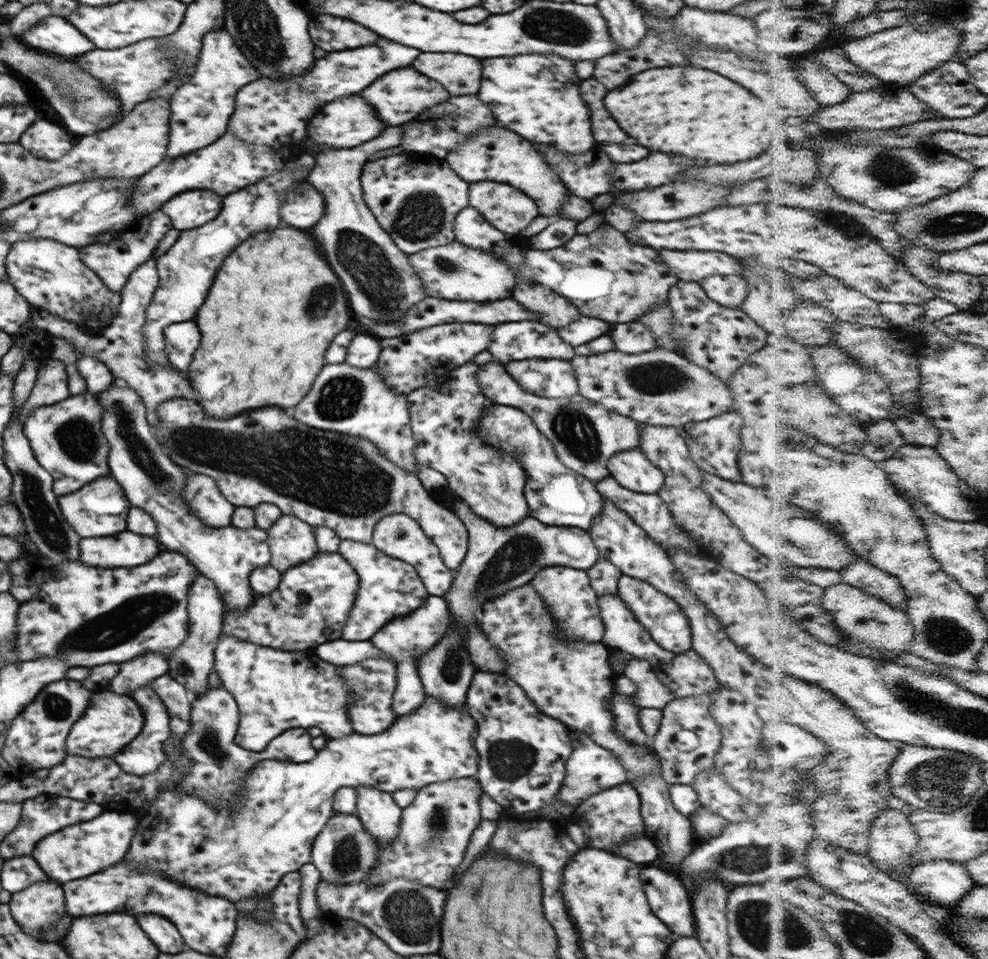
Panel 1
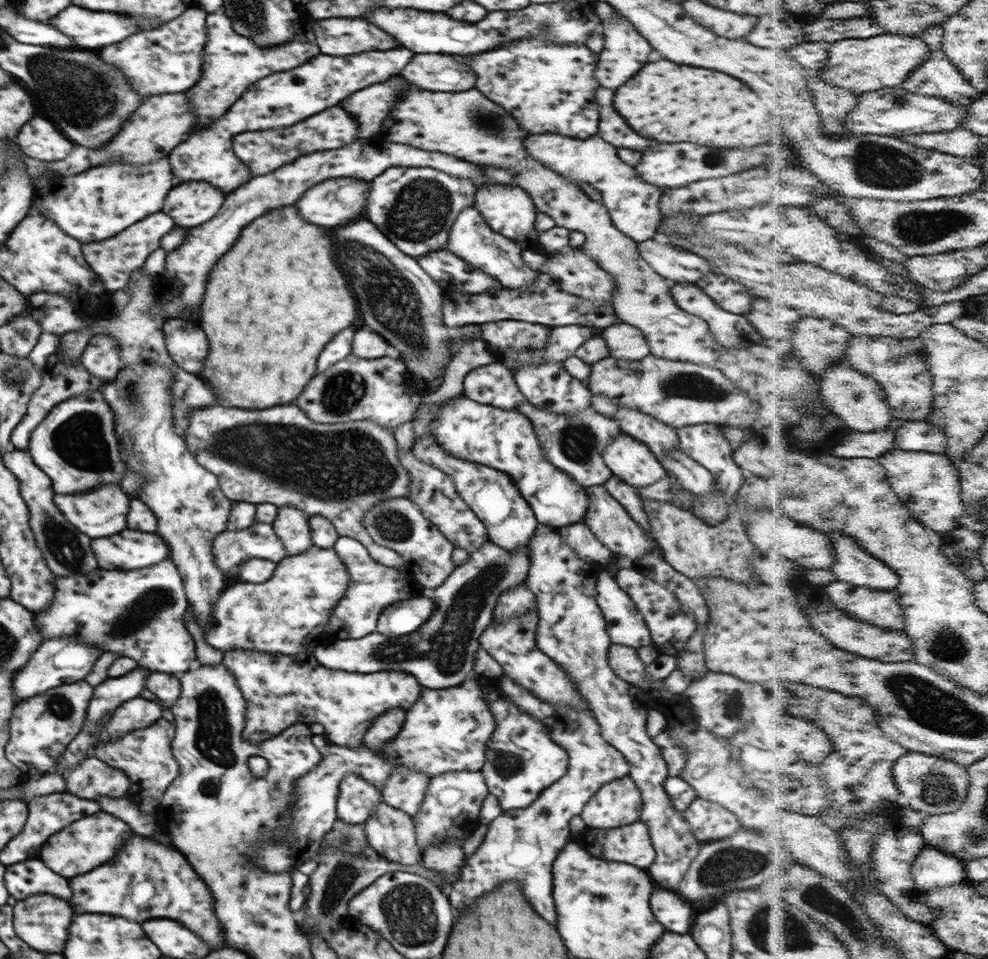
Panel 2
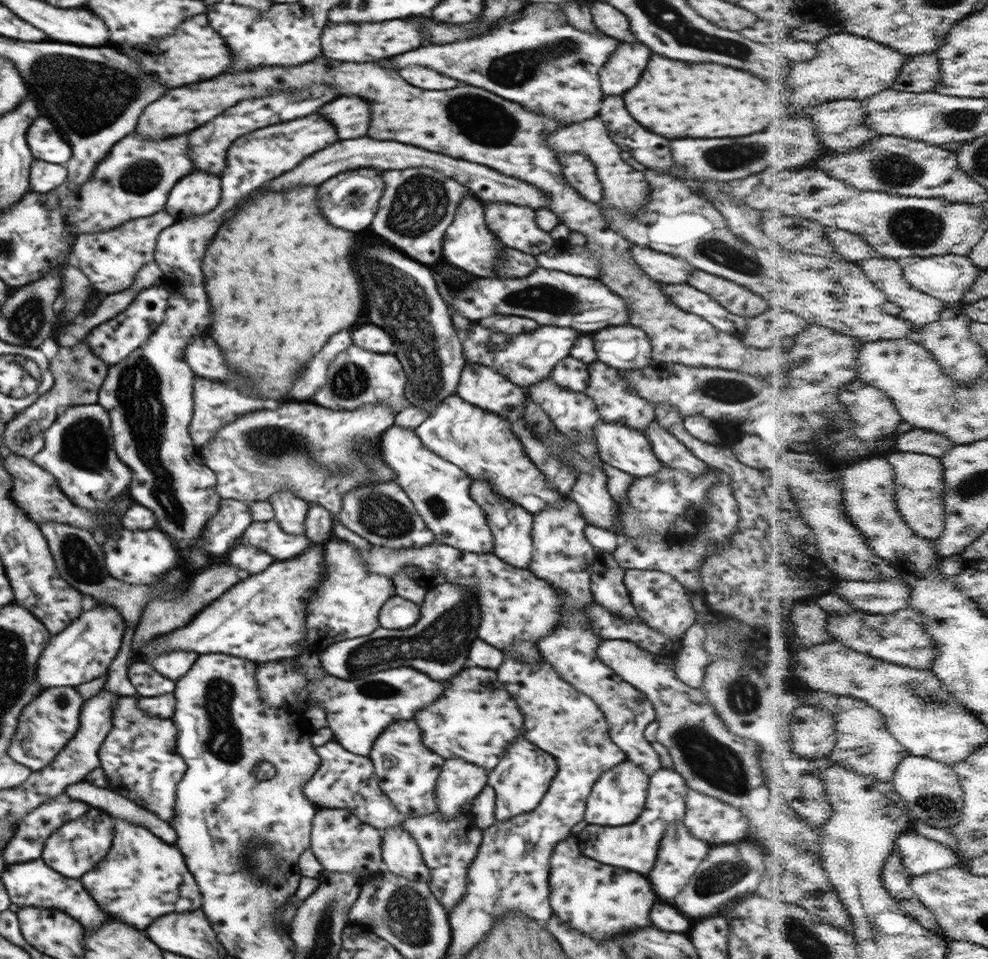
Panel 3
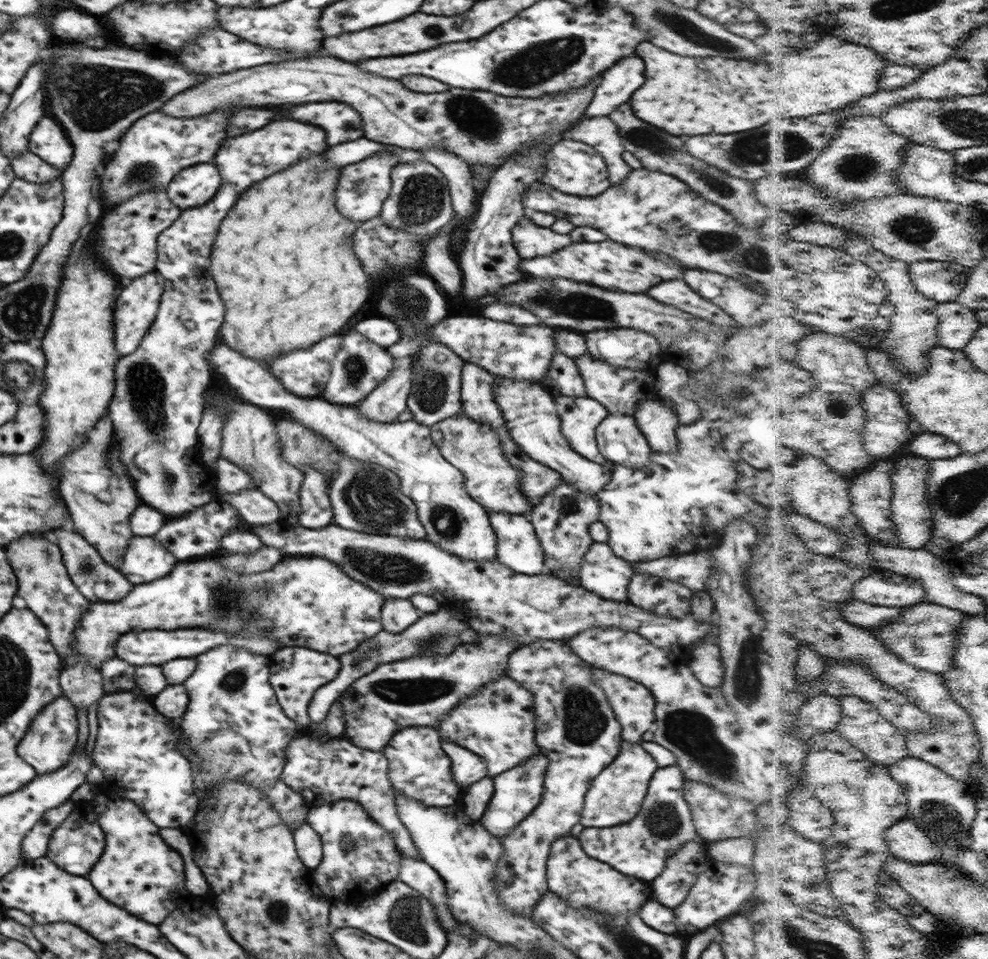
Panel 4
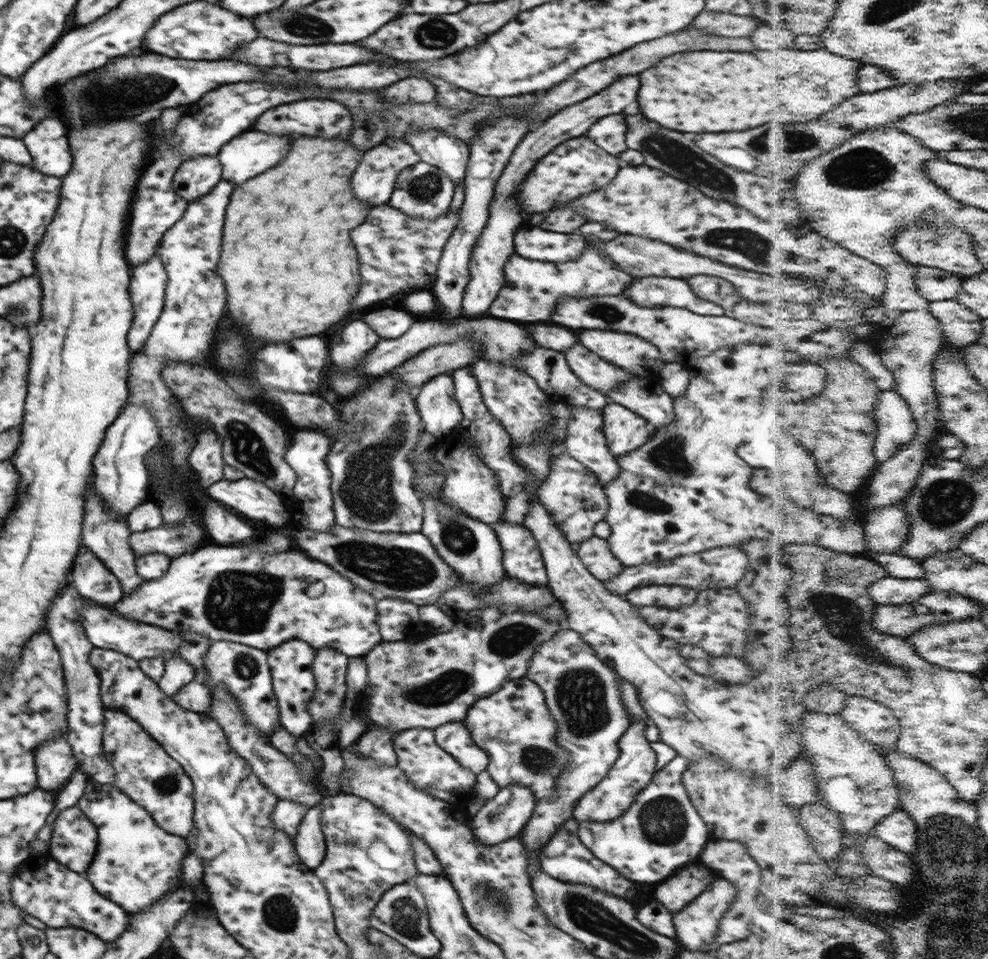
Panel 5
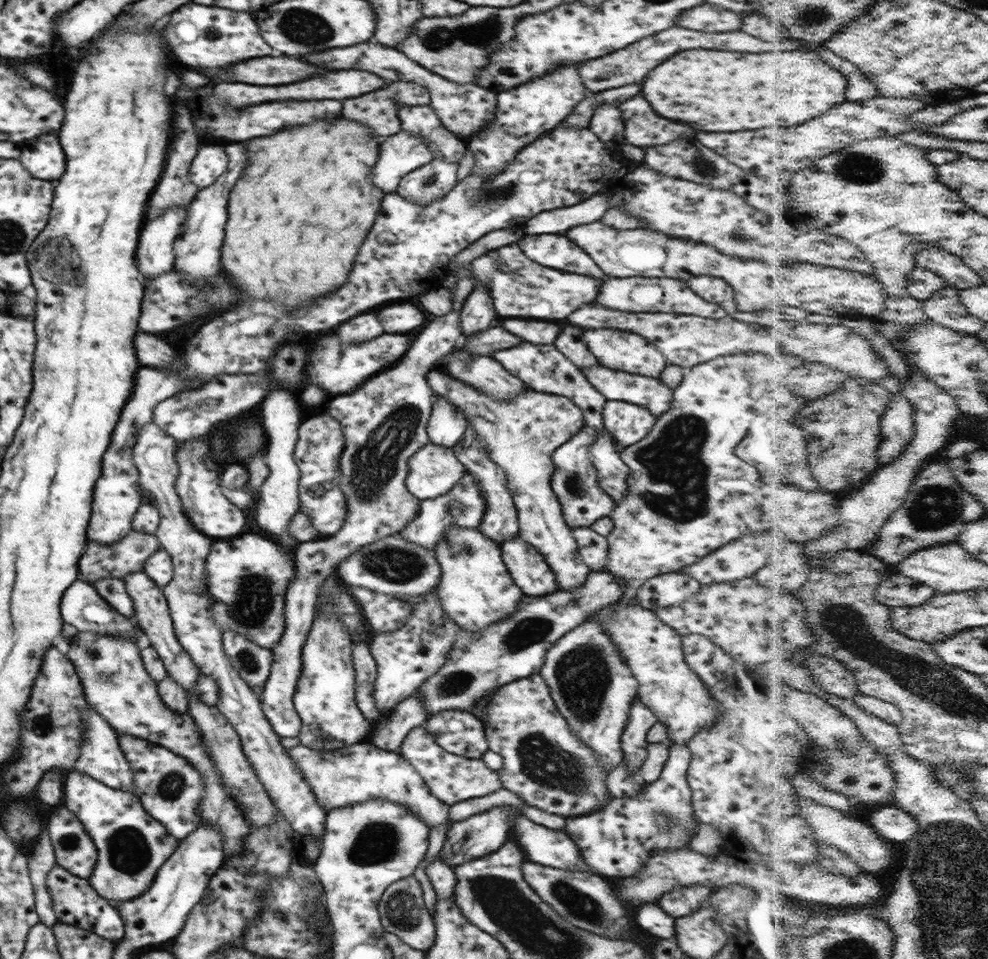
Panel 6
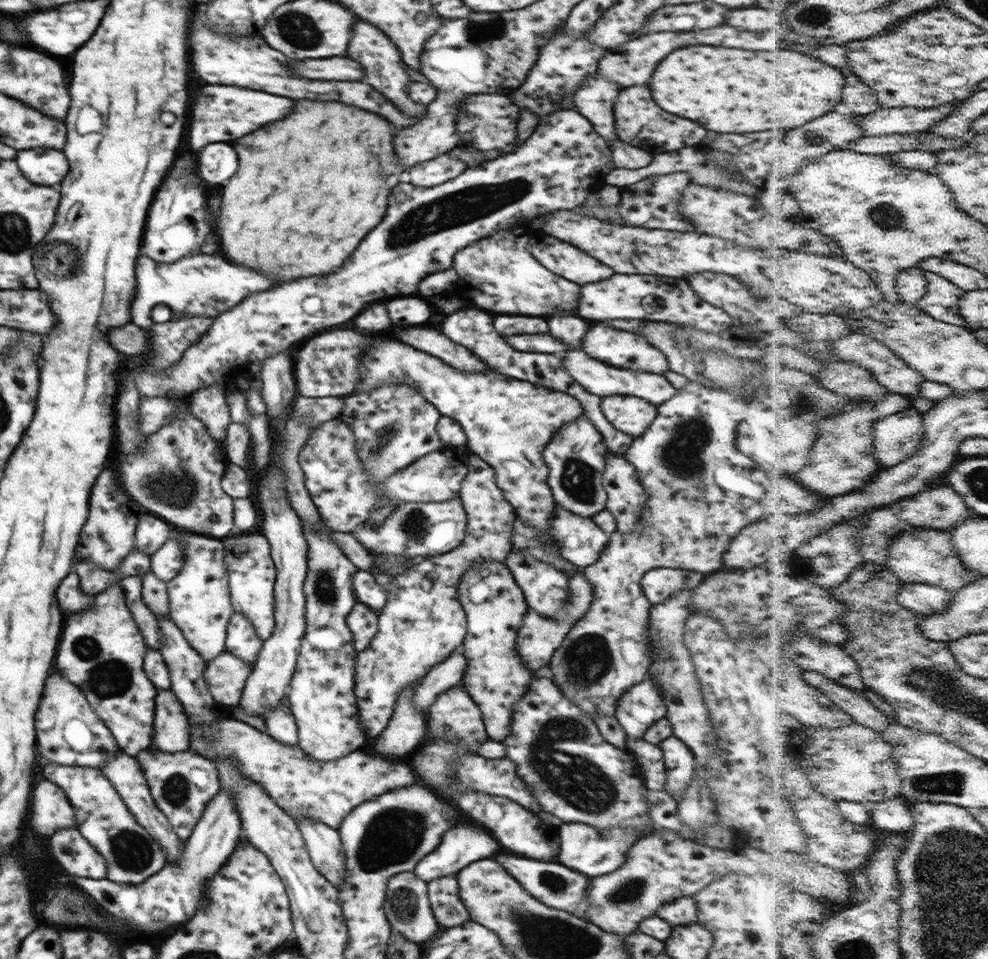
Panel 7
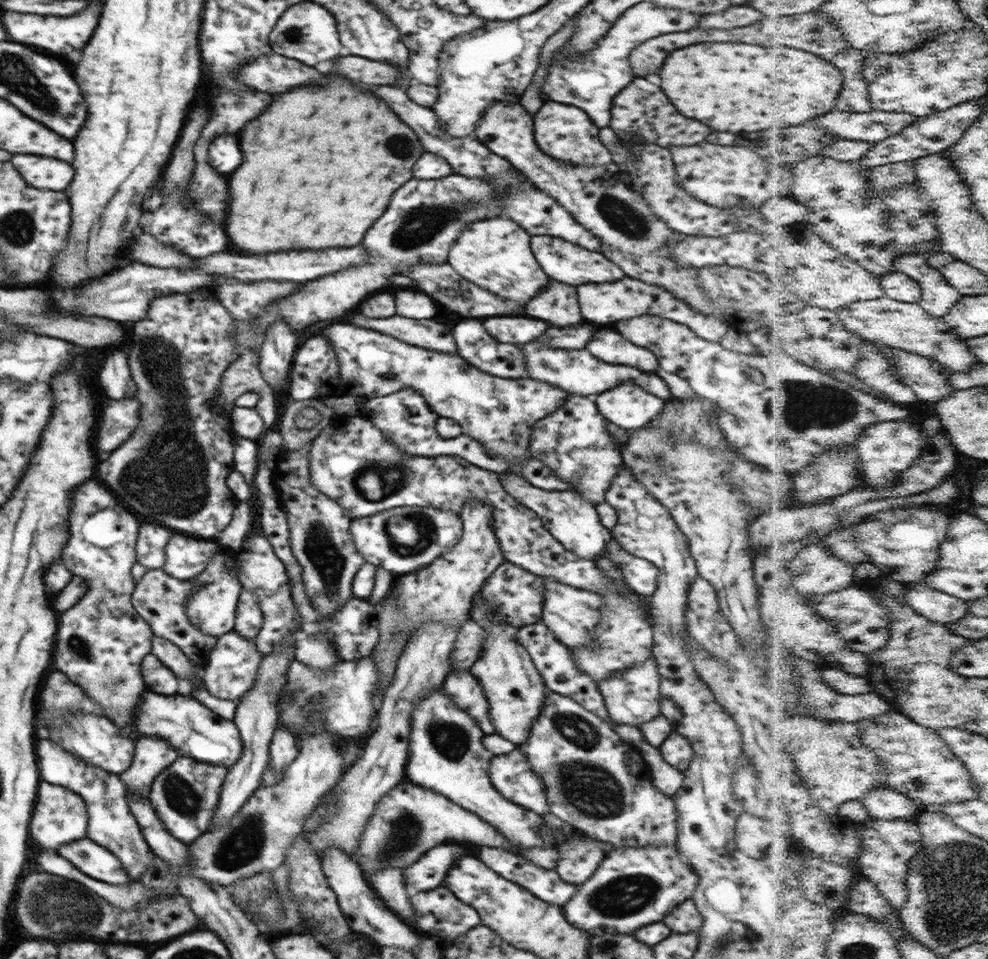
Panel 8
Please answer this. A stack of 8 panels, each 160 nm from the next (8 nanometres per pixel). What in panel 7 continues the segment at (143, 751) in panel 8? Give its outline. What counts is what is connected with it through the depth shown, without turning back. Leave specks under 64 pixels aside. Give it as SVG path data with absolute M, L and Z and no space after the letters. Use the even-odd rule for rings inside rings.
M172 689L157 691L154 734L148 749L159 752L184 752L191 748L189 718Z

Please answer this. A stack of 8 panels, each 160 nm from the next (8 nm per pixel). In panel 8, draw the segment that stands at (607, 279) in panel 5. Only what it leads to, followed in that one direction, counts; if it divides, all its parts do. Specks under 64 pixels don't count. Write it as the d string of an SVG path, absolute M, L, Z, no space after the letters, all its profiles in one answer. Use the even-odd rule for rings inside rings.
M485 218L465 226L450 248L447 261L462 278L510 302L516 296L516 304L520 306L550 284L550 278L540 270L533 255L530 233L508 218Z

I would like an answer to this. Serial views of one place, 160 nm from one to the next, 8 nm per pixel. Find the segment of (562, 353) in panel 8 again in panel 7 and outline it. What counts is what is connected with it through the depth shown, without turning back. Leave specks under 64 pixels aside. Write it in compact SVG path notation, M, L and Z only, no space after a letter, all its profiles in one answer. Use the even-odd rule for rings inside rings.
M574 350L563 356L563 365L566 370L581 384L590 394L596 396L637 396L644 398L650 404L656 406L670 400L677 393L677 388L674 388L668 382L664 375L657 375L651 372L632 372L632 370L622 370L622 368L612 368L608 364L602 364L598 360L592 360L590 356L586 356L582 350Z

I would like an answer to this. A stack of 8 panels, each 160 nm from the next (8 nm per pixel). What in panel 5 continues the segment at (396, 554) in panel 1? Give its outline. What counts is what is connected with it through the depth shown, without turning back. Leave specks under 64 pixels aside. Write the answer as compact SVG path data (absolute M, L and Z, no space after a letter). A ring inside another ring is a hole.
M391 376L373 378L357 394L341 399L344 409L337 409L343 418L345 432L332 444L327 456L331 472L331 493L335 522L344 528L362 528L376 533L420 533L424 509L418 492L414 490L416 472L407 461L407 454L418 442L423 424L417 411L413 394L415 390L395 382ZM346 400L346 402L344 402ZM362 425L361 434L355 434L355 426ZM380 496L380 498L374 498Z

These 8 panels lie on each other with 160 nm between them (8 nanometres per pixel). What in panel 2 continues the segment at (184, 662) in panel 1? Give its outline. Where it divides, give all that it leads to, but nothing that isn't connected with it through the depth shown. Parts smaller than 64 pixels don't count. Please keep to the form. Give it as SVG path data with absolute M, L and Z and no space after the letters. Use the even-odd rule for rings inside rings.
M139 362L134 366L126 366L117 373L114 380L104 383L100 391L115 414L115 432L122 446L122 454L126 456L128 466L143 476L143 487L140 500L153 510L158 520L157 534L165 540L170 550L170 559L174 561L183 581L185 595L193 606L193 615L204 632L213 626L213 612L218 597L228 586L225 576L217 568L212 555L212 542L216 536L226 531L226 522L230 519L231 503L224 496L217 476L200 466L188 452L186 443L179 433L179 427L174 425L172 416L172 397L169 386L173 381L174 371L155 362Z

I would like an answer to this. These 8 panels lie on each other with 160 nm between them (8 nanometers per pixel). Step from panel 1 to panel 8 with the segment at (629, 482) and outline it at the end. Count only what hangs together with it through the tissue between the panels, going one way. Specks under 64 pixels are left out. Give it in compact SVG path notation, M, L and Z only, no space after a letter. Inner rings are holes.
M620 384L618 388L612 388L610 392L602 392L594 396L594 401L599 413L610 423L620 428L632 431L636 428L645 430L649 422L652 421L663 410L665 401L634 386L634 384Z

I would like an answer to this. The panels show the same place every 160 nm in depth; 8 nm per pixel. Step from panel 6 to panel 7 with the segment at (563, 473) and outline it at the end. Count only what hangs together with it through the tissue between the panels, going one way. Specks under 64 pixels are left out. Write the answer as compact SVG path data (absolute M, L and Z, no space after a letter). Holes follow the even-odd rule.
M583 414L557 430L543 450L543 459L549 466L547 483L555 504L586 519L606 509L607 492L602 479L608 453L610 450L604 444L603 436Z

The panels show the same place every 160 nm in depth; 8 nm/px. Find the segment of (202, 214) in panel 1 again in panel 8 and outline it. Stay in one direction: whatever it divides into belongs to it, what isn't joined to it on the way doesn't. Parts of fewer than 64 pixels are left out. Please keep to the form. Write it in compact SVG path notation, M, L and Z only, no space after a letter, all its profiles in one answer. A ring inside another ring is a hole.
M217 136L210 143L208 152L209 165L222 175L230 176L242 164L242 152L236 136Z

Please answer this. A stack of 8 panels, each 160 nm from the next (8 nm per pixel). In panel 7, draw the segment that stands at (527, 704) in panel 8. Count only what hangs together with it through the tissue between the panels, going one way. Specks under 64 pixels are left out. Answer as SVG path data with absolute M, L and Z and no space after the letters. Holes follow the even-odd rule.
M484 562L481 565L474 563L464 575L458 584L457 597L461 601L467 618L467 633L462 645L468 666L463 676L462 685L467 689L470 698L477 704L489 738L503 741L510 734L513 704L525 695L530 681L536 676L534 670L526 668L522 663L518 649L515 647L518 629L522 626L524 615L529 606L526 604L522 590L515 584L511 570L505 563Z

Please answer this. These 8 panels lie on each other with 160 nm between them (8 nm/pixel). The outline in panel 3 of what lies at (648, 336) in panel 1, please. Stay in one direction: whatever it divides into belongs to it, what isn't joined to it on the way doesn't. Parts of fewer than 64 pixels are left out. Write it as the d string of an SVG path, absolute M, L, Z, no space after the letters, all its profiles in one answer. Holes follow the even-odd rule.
M634 326L604 328L591 335L598 361L620 371L641 369L652 361L652 343Z

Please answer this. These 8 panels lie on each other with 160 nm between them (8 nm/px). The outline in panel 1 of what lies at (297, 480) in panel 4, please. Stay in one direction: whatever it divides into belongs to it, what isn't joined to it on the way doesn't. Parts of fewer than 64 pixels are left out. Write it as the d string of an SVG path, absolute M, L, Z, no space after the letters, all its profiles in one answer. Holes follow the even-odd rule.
M283 515L267 534L272 555L268 565L281 573L318 555L314 527L294 516Z

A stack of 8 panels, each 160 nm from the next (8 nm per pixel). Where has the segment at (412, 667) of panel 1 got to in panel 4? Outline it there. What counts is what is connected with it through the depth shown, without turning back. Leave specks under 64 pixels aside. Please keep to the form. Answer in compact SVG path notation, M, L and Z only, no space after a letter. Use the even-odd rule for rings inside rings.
M388 598L382 605L381 625L386 632L397 633L406 630L422 615L410 599Z

